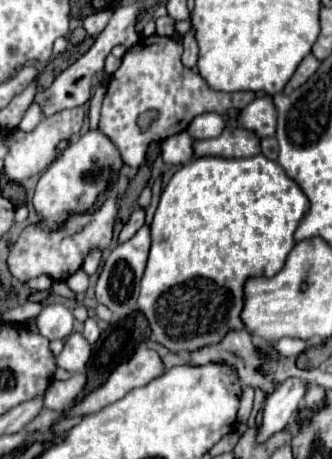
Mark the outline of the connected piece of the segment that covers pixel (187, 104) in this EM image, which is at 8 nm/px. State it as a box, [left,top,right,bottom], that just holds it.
[99,34,255,168]

